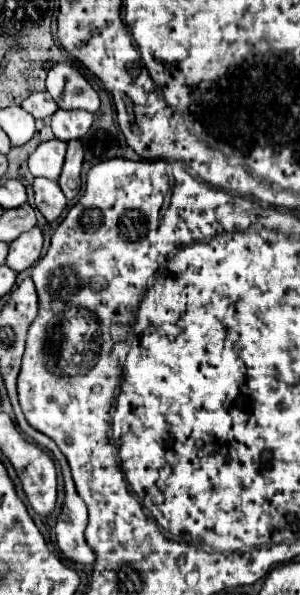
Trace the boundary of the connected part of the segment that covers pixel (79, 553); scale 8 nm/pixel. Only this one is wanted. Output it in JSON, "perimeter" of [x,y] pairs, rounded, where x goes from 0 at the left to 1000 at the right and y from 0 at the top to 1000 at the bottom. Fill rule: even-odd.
{"perimeter":[[[197,753],[177,756],[177,766],[190,770],[203,793],[210,793],[210,820],[217,820],[217,840],[203,850],[203,864],[183,881],[183,897],[190,897],[190,918],[197,924],[237,938],[243,945],[263,948],[310,948],[317,931],[283,911],[283,884],[290,884],[290,850],[283,844],[257,834],[250,813],[237,807],[230,780],[217,766],[203,763]]]}

